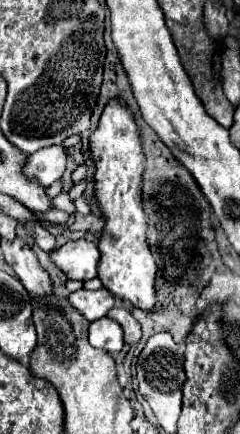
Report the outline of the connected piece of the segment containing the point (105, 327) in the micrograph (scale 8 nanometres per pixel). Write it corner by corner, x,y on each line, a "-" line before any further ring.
102,317
94,323
90,323
88,335
90,335
90,345
92,347
104,349
110,355
116,355
124,347
120,325
116,325
116,321
112,321
108,317

